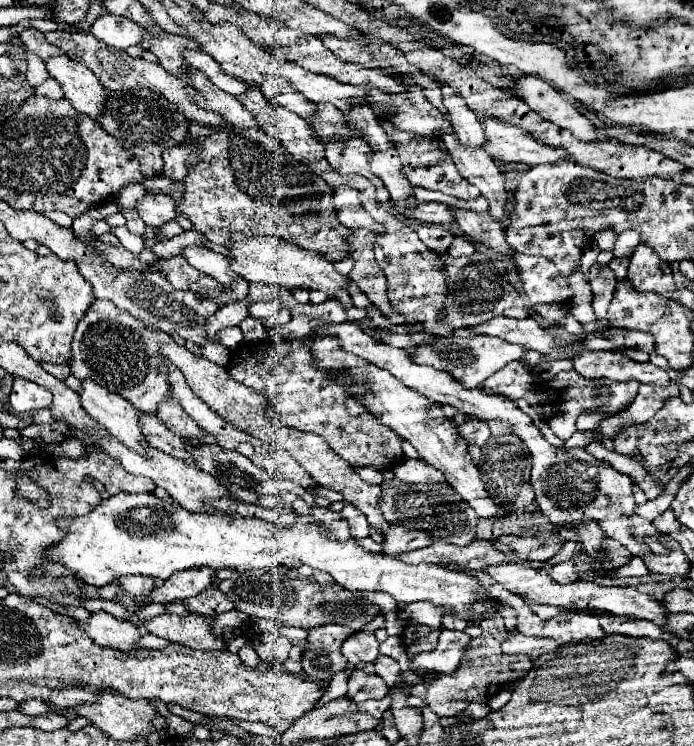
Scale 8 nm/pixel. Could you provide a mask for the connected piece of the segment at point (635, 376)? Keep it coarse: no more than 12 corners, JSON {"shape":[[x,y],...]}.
{"shape":[[583,349],[573,360],[584,378],[638,380],[666,388],[668,372],[620,352]]}

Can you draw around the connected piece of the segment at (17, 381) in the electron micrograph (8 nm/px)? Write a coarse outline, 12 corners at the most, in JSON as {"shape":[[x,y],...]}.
{"shape":[[14,378],[10,404],[16,414],[50,408],[52,394]]}

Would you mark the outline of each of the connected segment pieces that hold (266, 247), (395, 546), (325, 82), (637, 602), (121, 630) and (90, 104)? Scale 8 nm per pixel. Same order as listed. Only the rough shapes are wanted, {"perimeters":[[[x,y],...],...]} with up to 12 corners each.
{"perimeters":[[[232,232],[228,260],[248,282],[346,288],[334,264],[272,236]],[[392,526],[382,532],[382,552],[398,556],[432,542],[430,532]],[[288,62],[286,78],[310,100],[340,108],[366,100],[360,86]],[[486,566],[530,602],[604,610],[666,626],[666,608],[634,588],[556,584],[546,570]],[[108,612],[76,620],[96,644],[140,650],[140,628]],[[64,54],[44,64],[76,110],[96,120],[106,90]]]}

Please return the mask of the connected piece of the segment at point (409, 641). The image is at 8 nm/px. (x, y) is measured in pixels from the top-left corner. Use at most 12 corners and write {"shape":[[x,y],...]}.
{"shape":[[410,622],[402,632],[408,656],[434,650],[440,628]]}

